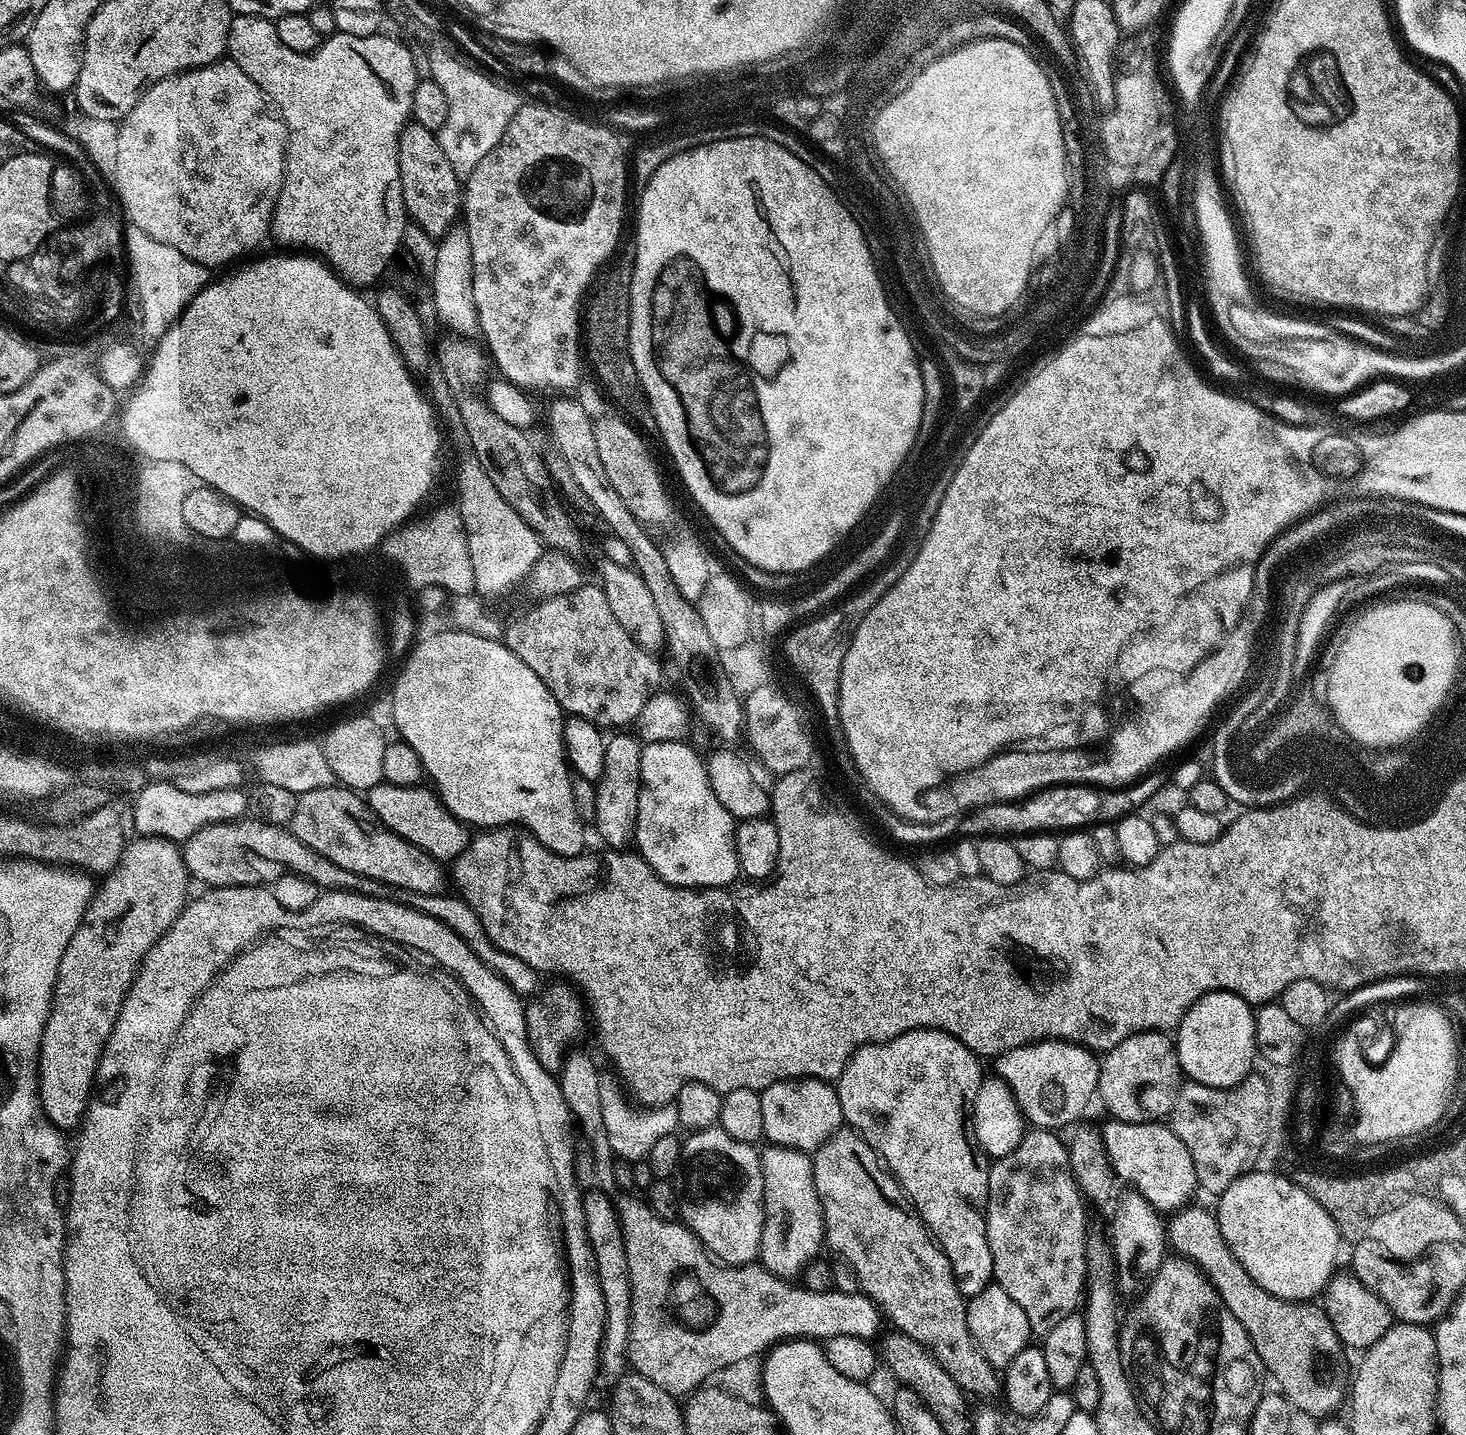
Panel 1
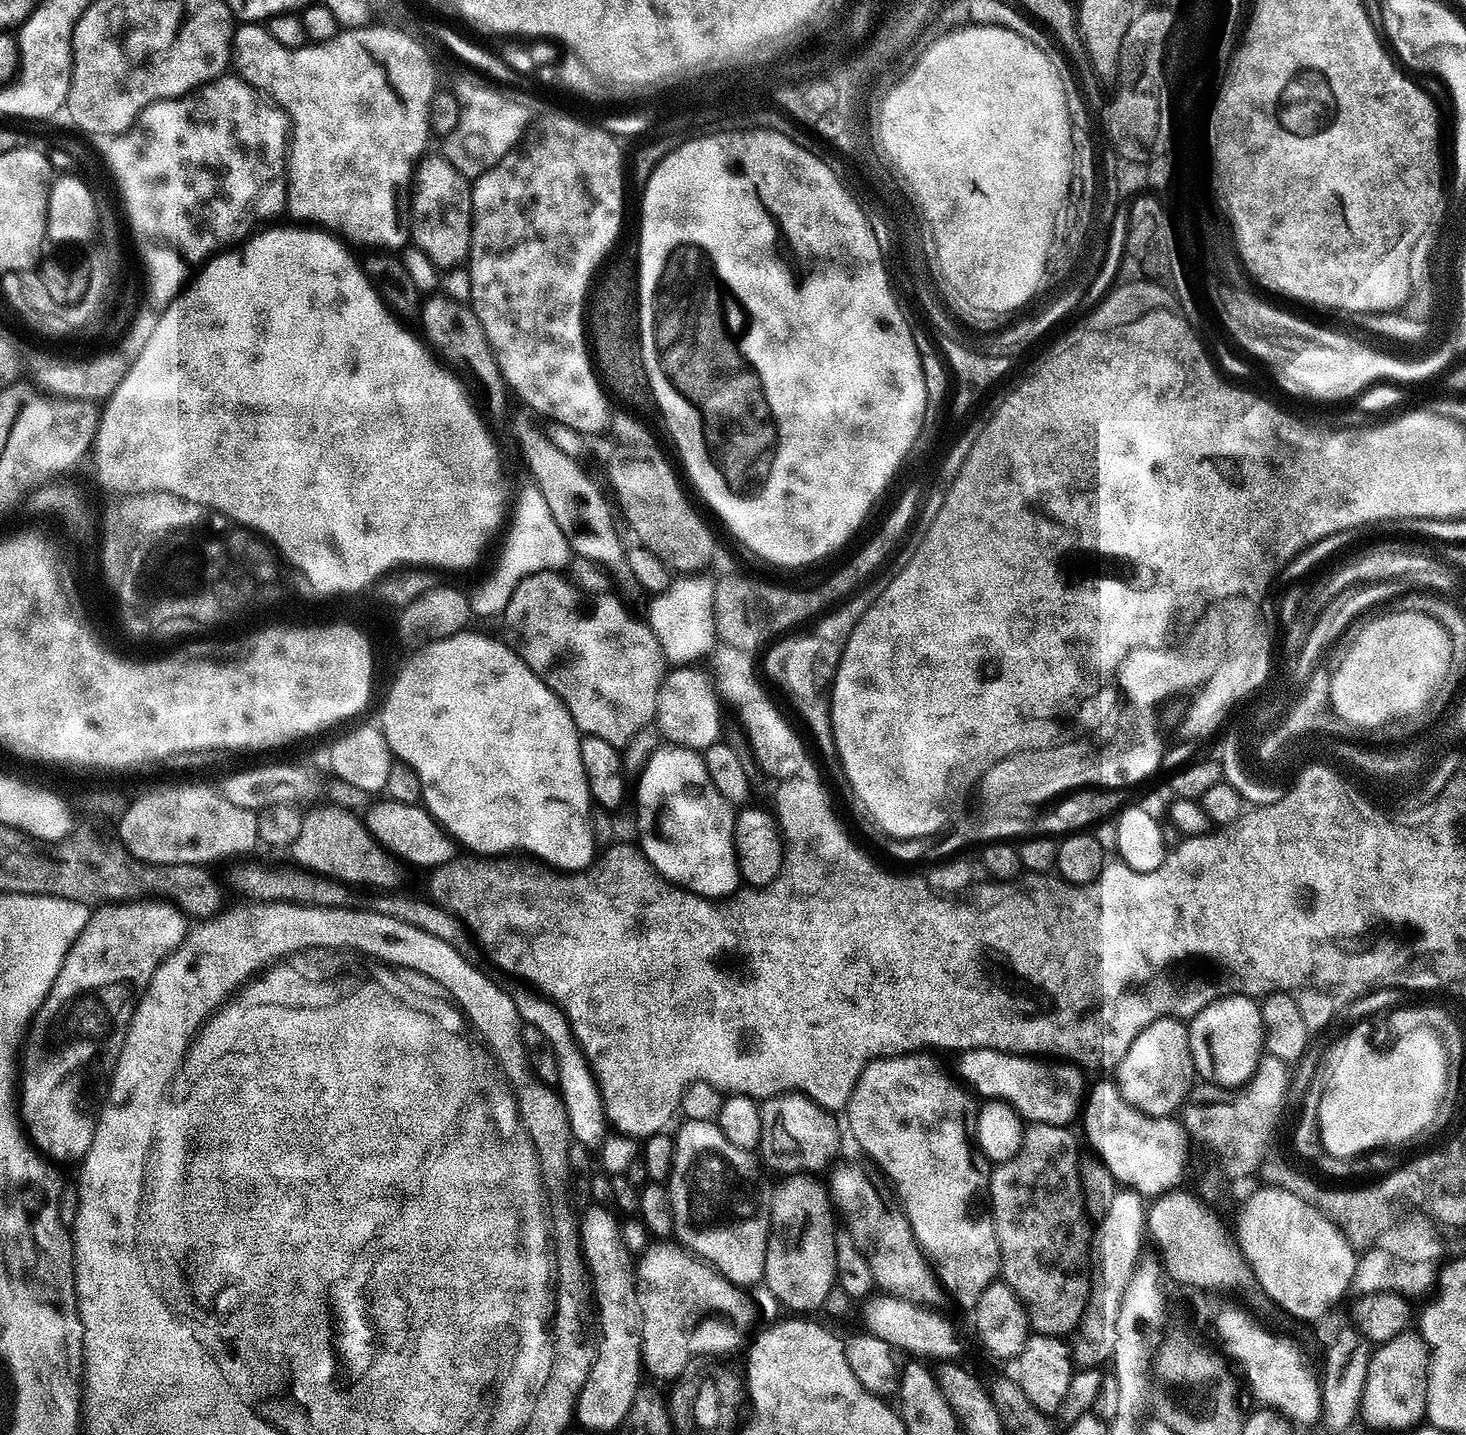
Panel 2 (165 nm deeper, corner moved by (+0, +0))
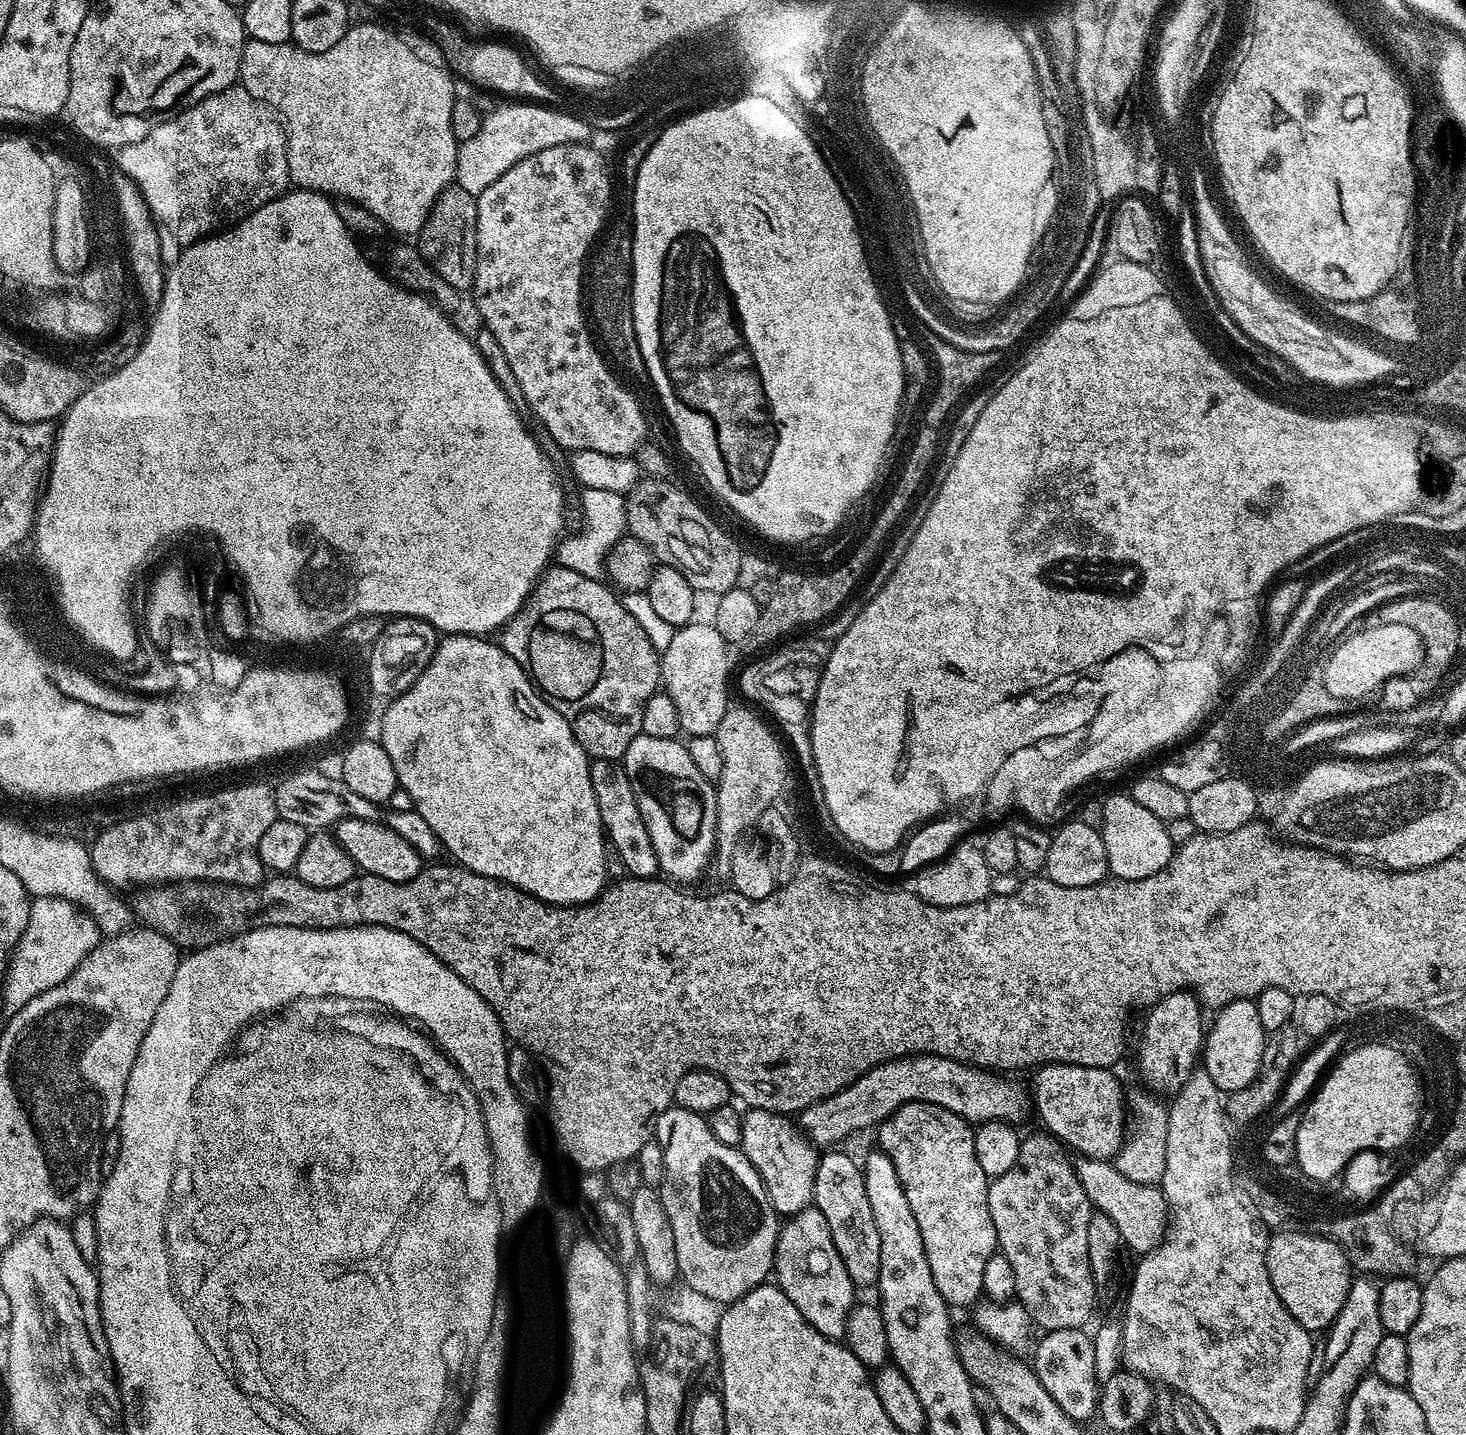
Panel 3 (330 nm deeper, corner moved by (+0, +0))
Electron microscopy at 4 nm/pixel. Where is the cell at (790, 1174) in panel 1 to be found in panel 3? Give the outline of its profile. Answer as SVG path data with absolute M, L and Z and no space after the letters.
M809 1206L800 1212L795 1212L781 1223L780 1232L776 1235L774 1283L782 1290L782 1294L786 1294L786 1298L790 1298L790 1302L794 1302L798 1314L802 1314L802 1318L806 1318L806 1322L814 1326L818 1334L837 1342L843 1341L846 1318L857 1299L858 1289L846 1274L846 1266L842 1266L842 1258L834 1246L834 1238L830 1238L830 1226L826 1226L826 1218L822 1210Z

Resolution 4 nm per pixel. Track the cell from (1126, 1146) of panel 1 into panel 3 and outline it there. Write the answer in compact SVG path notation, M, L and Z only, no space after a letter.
M1045 1064L1035 1069L1034 1112L1040 1115L1043 1127L1061 1145L1081 1157L1111 1161L1126 1139L1126 1092L1120 1089L1115 1071L1107 1068Z

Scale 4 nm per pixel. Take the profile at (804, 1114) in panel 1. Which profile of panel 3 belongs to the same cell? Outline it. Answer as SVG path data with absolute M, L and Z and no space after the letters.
M748 1108L740 1118L742 1122L742 1138L738 1145L740 1151L746 1154L748 1161L758 1170L758 1174L768 1191L768 1201L772 1203L776 1213L784 1218L793 1216L795 1212L800 1212L813 1203L812 1191L814 1190L816 1162L818 1159L817 1145L811 1143L793 1121L792 1125L788 1120L791 1119L779 1112Z

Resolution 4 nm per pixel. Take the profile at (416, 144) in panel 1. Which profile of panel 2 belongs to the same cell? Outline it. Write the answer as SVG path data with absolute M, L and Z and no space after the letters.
M443 154L427 155L416 167L410 189L410 240L437 270L461 267L472 241L472 186Z

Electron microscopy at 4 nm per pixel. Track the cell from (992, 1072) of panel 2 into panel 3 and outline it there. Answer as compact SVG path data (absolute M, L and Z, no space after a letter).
M925 1054L922 1056L906 1056L903 1060L888 1060L885 1064L874 1066L866 1074L862 1074L850 1086L838 1090L833 1096L811 1104L804 1108L798 1116L798 1124L801 1131L811 1143L818 1146L836 1146L839 1140L844 1140L847 1136L852 1136L855 1132L860 1132L863 1128L875 1129L884 1123L888 1117L895 1114L896 1110L904 1104L914 1104L923 1102L942 1106L954 1114L958 1114L969 1124L979 1126L991 1120L1006 1120L1009 1124L1019 1125L1019 1120L1024 1120L1030 1116L1030 1092L1019 1084L1019 1079L1009 1078L1004 1074L997 1074L992 1070L977 1068L962 1060L951 1060L945 1056L935 1054Z

